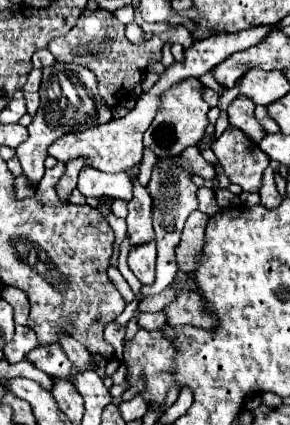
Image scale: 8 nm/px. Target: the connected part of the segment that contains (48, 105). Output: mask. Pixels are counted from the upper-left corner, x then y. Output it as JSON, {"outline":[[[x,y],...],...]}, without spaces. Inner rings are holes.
{"outline":[[[56,62],[52,68],[44,68],[42,72],[44,72],[44,76],[42,76],[42,84],[40,84],[40,108],[38,108],[32,124],[28,126],[28,132],[30,132],[28,140],[16,148],[16,156],[22,164],[22,170],[28,176],[28,180],[34,184],[38,184],[40,178],[44,176],[44,170],[46,170],[44,160],[48,156],[48,146],[56,138],[70,134],[70,132],[88,130],[92,126],[108,122],[112,118],[112,108],[108,108],[102,102],[102,98],[98,94],[98,86],[96,86],[96,76],[86,66],[80,66],[76,62],[70,62],[70,64]],[[76,96],[86,104],[84,110],[90,110],[90,112],[66,112],[66,108],[70,108],[70,106],[80,108],[80,104],[76,102]]]}

